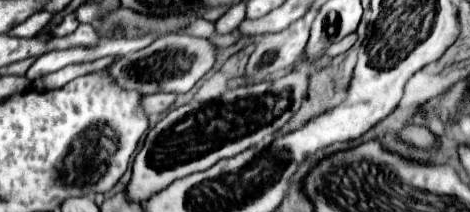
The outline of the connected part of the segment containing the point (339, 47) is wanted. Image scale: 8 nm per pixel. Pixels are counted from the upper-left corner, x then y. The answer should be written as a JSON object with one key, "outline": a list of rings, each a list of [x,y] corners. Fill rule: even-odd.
{"outline":[[[353,32],[353,34],[349,34],[347,38],[343,38],[343,40],[335,42],[335,44],[331,44],[331,46],[329,46],[329,50],[327,50],[327,56],[335,58],[335,56],[339,56],[339,54],[347,52],[347,50],[349,50],[349,48],[355,44],[355,40],[357,40],[357,34]]]}

